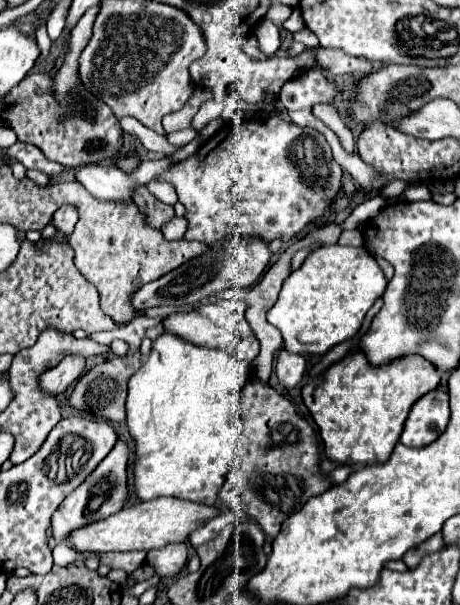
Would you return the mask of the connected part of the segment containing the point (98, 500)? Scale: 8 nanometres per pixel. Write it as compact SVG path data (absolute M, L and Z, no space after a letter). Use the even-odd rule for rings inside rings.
M118 439L114 449L100 461L100 465L86 477L86 481L78 489L74 489L64 499L64 503L54 511L52 527L54 527L56 541L64 541L70 531L74 531L82 525L100 521L102 517L114 515L124 507L124 503L128 499L128 471L126 471L128 459L130 459L130 447L122 439Z

